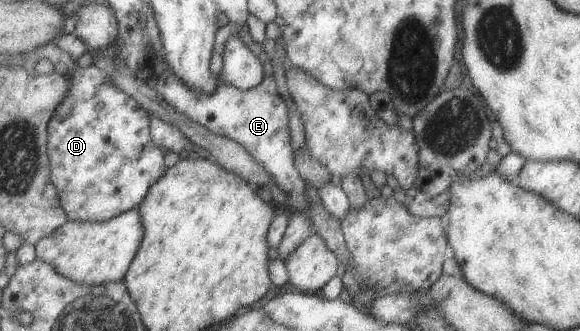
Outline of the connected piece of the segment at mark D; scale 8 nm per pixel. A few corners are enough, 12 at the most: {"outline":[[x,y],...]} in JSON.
{"outline":[[80,67],[49,124],[68,218],[139,208],[167,171],[151,113]]}

